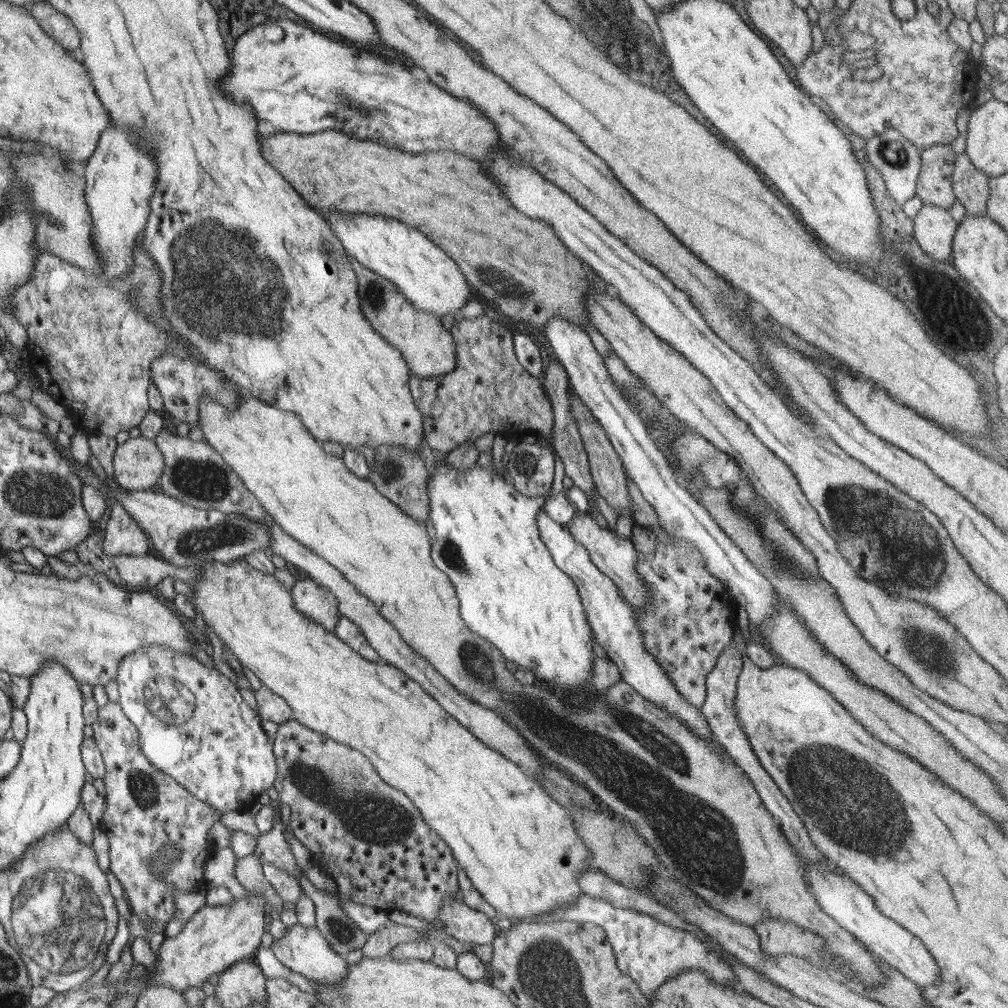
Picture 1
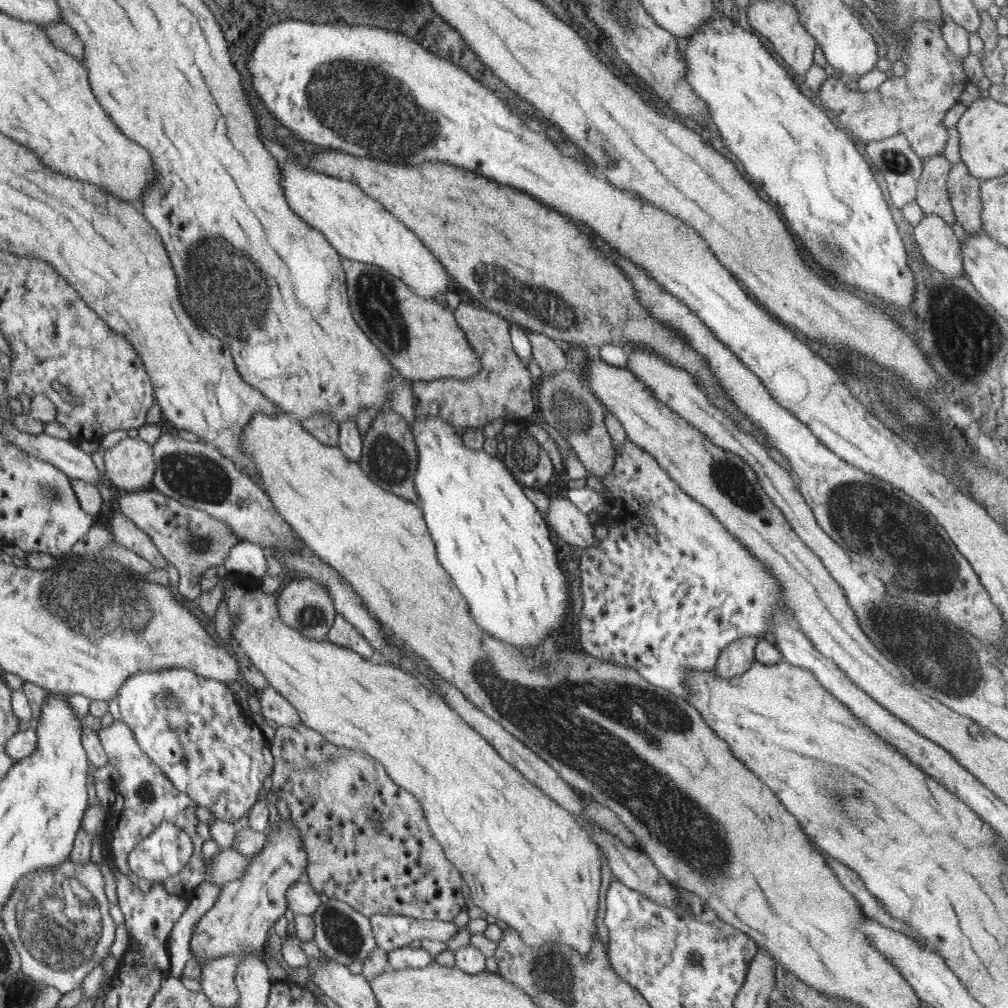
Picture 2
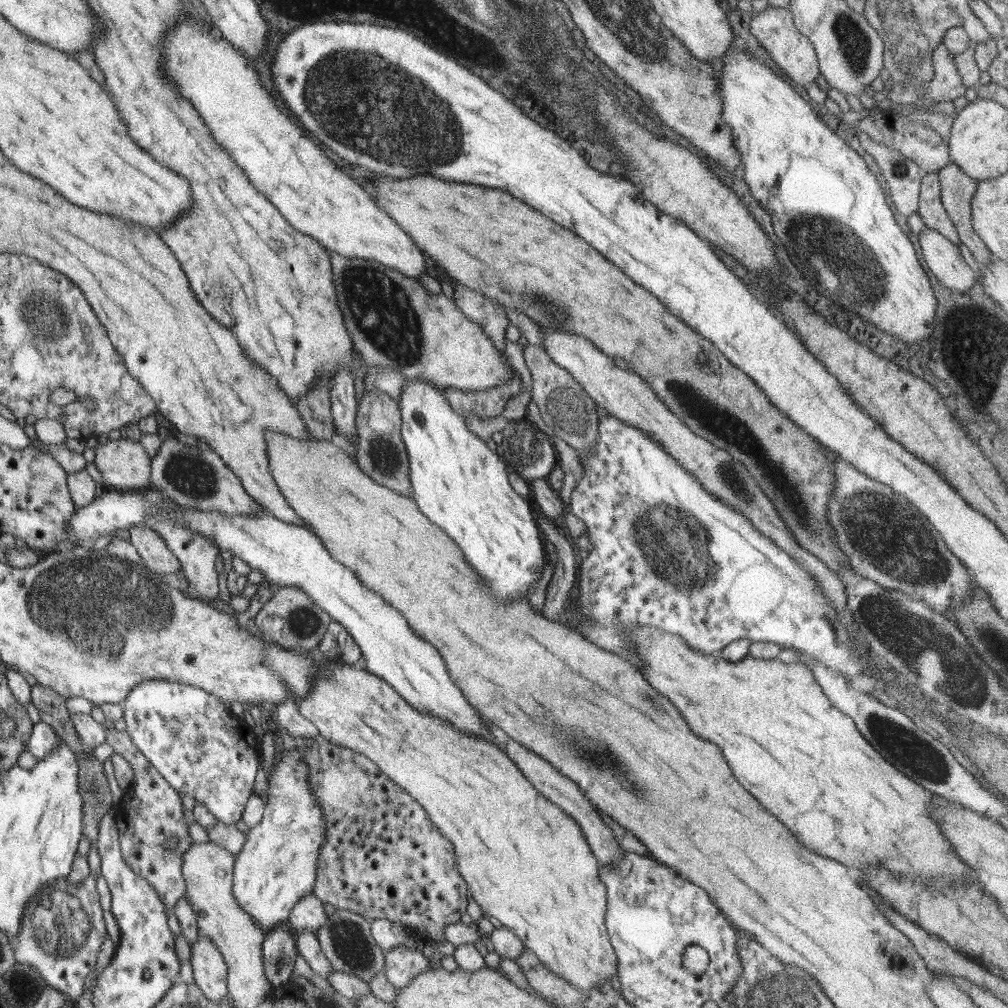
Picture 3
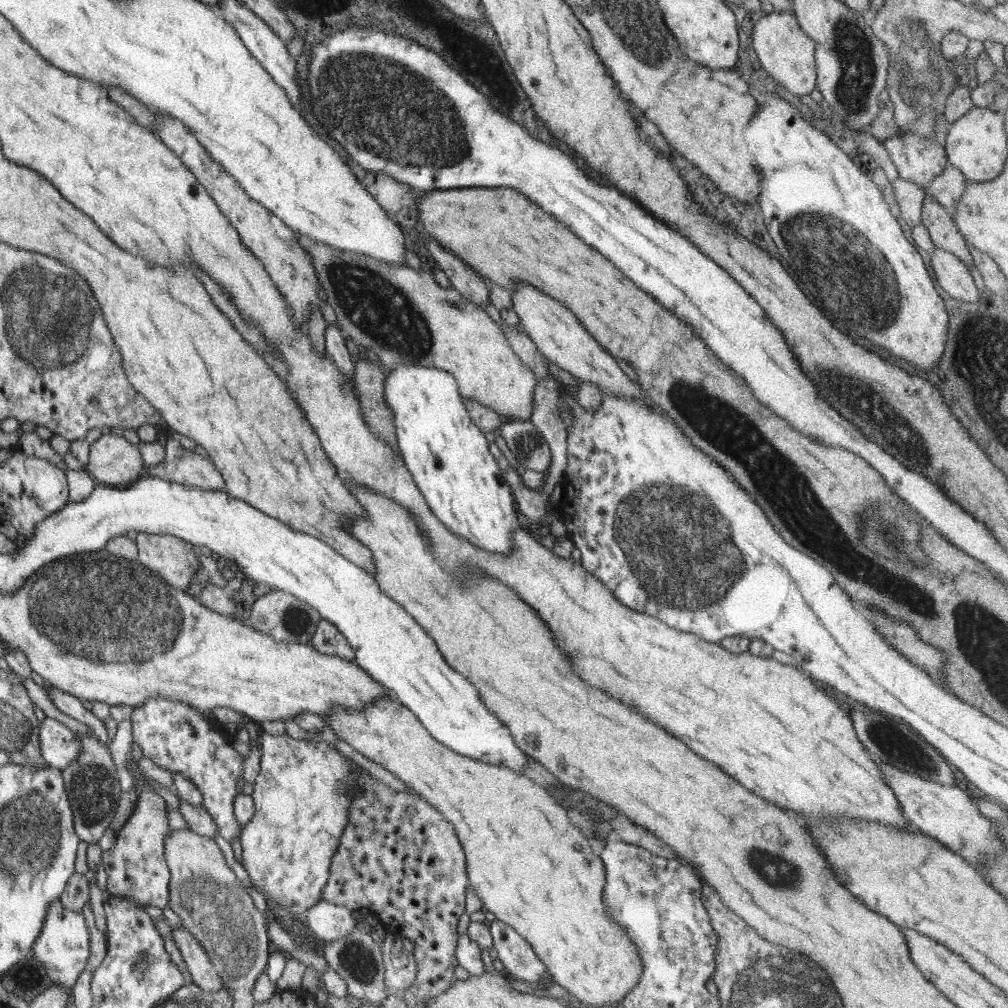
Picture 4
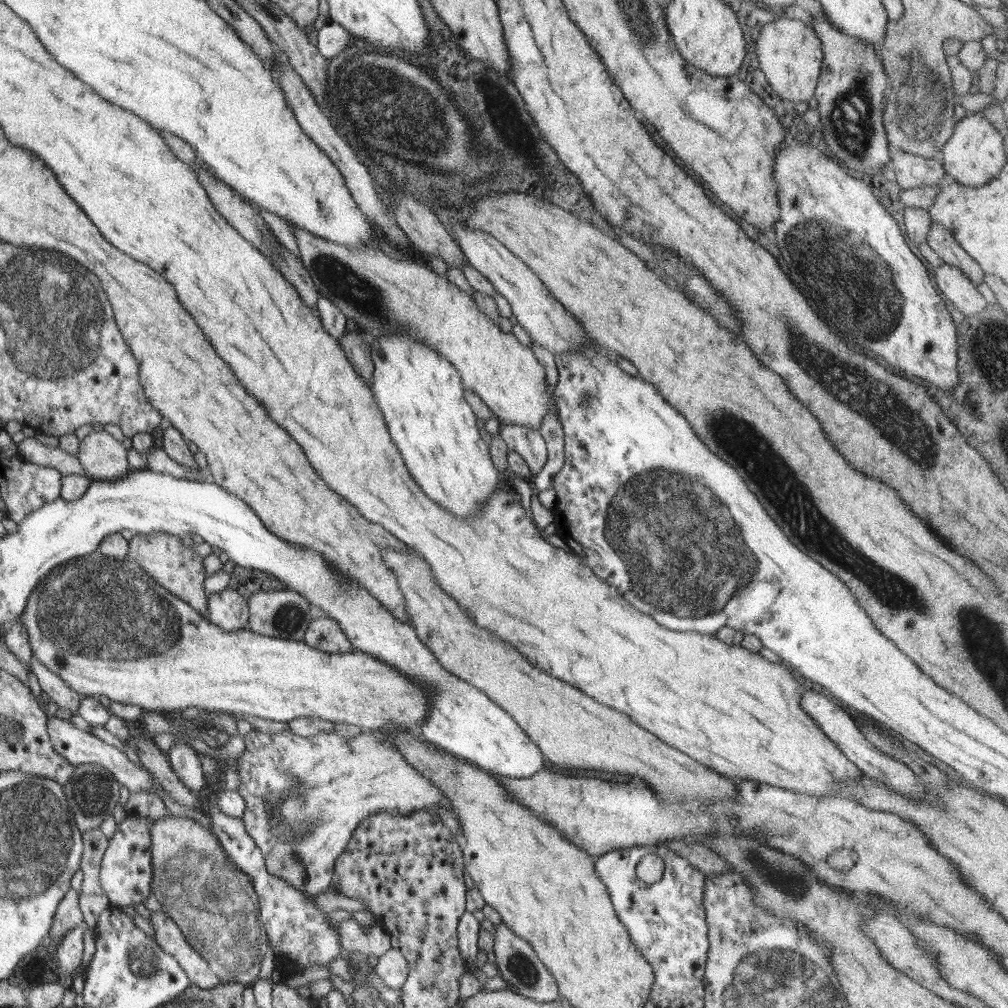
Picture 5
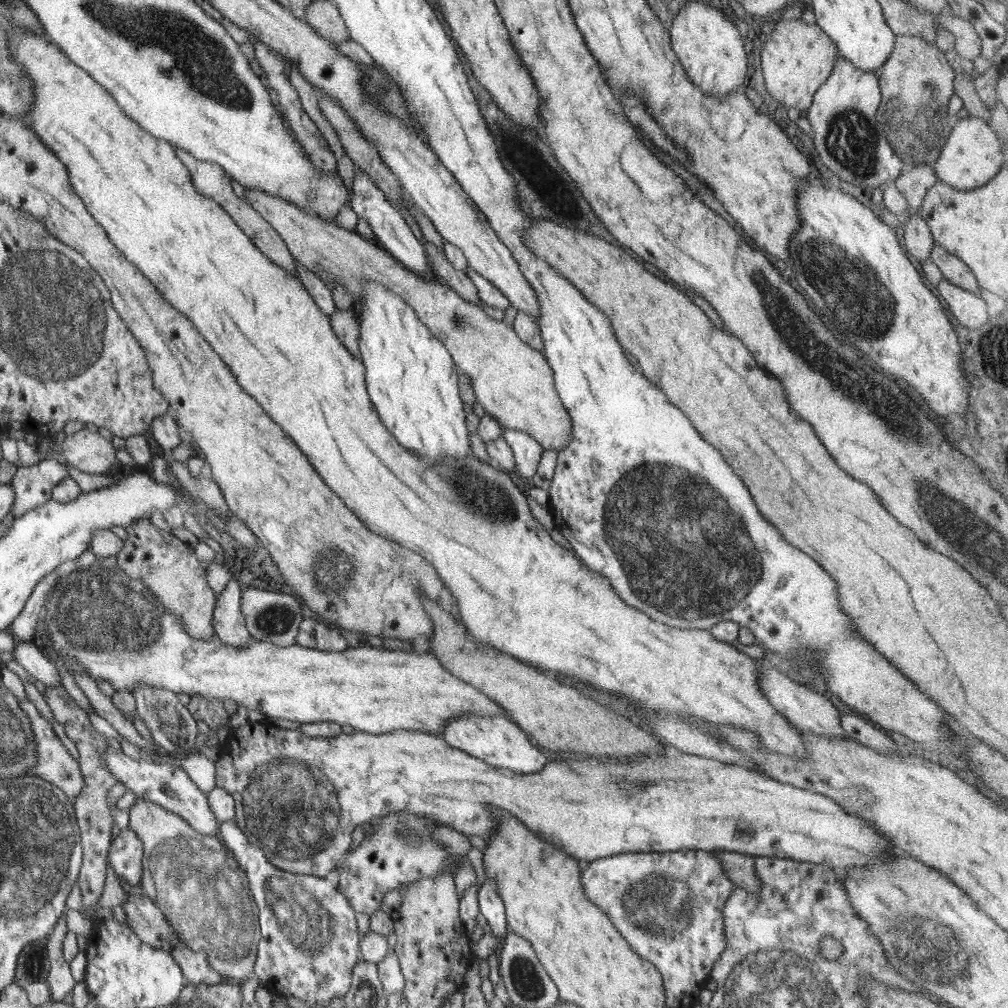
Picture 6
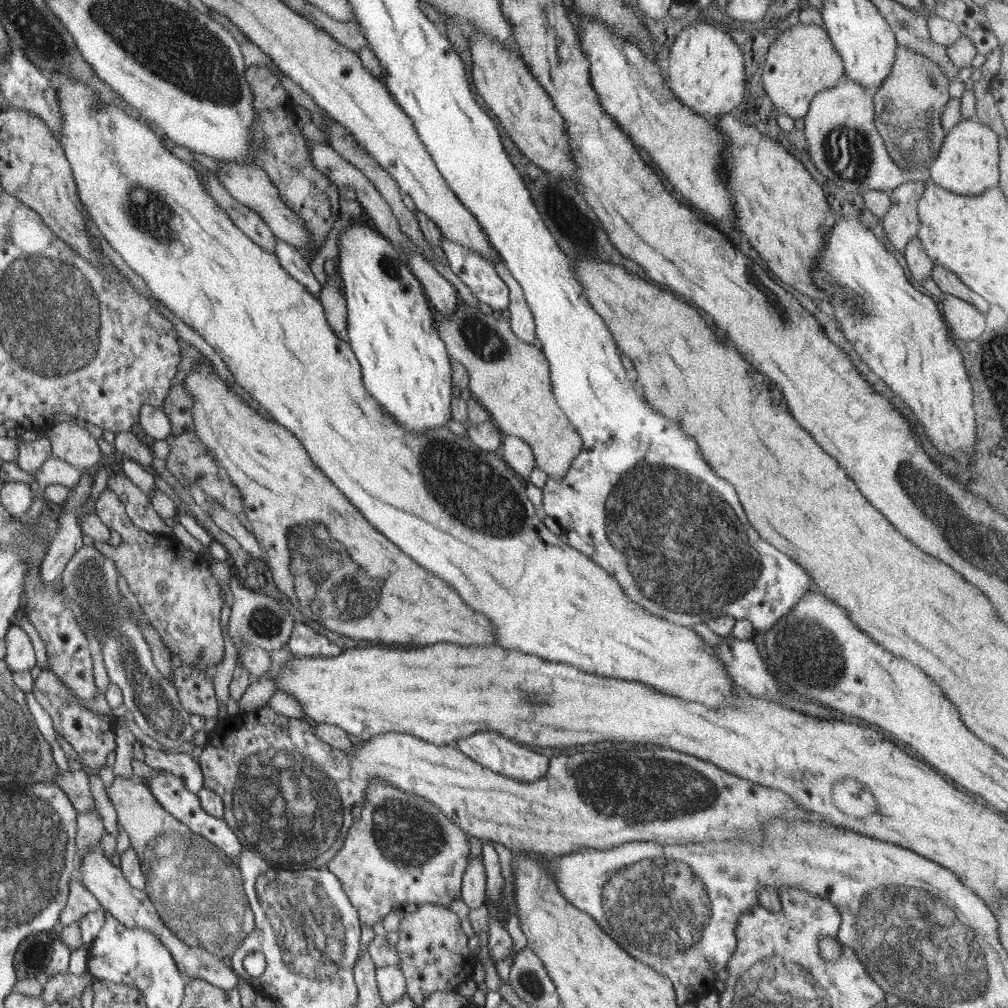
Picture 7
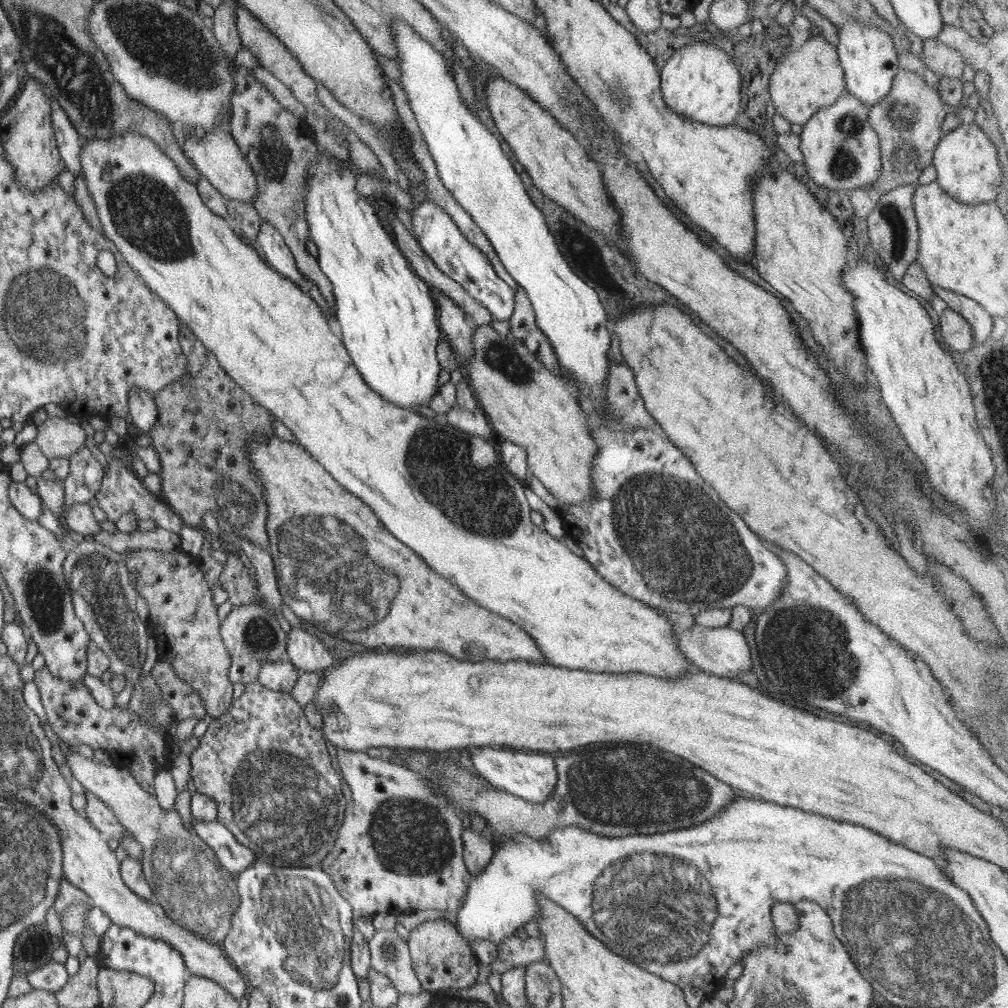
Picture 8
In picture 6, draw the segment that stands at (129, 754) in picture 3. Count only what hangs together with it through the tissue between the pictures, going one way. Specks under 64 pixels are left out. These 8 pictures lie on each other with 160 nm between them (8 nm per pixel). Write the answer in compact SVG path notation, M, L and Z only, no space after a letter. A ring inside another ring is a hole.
M129 826L111 840L107 854L110 866L120 880L128 886L138 886L142 880L142 854L144 847L139 834Z

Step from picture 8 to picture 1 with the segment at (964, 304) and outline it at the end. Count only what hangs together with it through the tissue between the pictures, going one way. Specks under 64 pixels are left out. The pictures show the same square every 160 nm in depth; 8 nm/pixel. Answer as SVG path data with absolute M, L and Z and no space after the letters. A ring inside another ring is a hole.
M951 145L928 147L921 151L921 171L916 186L923 204L949 210L955 201L952 192L953 170L957 154Z

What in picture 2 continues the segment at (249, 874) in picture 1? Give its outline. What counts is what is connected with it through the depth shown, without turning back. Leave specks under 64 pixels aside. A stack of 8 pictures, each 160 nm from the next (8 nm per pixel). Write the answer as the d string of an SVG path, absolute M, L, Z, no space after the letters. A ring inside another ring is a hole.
M220 849L211 860L205 860L205 869L209 870L209 883L224 886L236 881L247 873L249 858L232 849Z

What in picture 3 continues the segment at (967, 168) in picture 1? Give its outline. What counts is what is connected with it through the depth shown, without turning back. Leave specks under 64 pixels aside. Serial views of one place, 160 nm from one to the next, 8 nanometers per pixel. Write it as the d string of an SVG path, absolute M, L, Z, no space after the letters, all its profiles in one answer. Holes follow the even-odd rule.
M949 162L940 169L939 179L941 201L956 225L959 239L970 249L979 264L987 265L992 254L974 230L971 219L971 202L978 180L968 176L954 162Z

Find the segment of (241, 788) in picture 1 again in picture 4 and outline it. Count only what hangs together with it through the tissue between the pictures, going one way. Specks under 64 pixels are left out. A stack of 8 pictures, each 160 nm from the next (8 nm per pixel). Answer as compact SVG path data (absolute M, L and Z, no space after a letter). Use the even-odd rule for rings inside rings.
M150 697L133 707L131 714L133 742L141 748L145 758L168 770L179 772L203 796L202 808L217 822L219 834L232 844L240 835L235 814L235 799L242 778L242 756L228 742L224 726L210 714L182 701L166 697Z

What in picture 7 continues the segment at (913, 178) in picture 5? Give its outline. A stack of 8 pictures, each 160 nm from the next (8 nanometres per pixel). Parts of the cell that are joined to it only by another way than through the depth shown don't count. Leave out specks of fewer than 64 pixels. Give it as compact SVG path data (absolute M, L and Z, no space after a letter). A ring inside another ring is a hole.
M906 181L890 192L891 207L882 217L883 226L888 240L900 252L904 252L910 239L918 234L920 221L917 215L917 202L924 193L925 183Z

